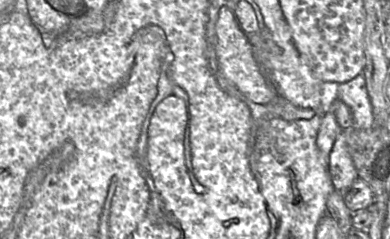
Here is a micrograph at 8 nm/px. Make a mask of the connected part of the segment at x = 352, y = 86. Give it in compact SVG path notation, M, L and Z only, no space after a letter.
M358 75L337 87L337 99L351 111L353 127L367 130L373 127L372 105L367 92L364 76Z

